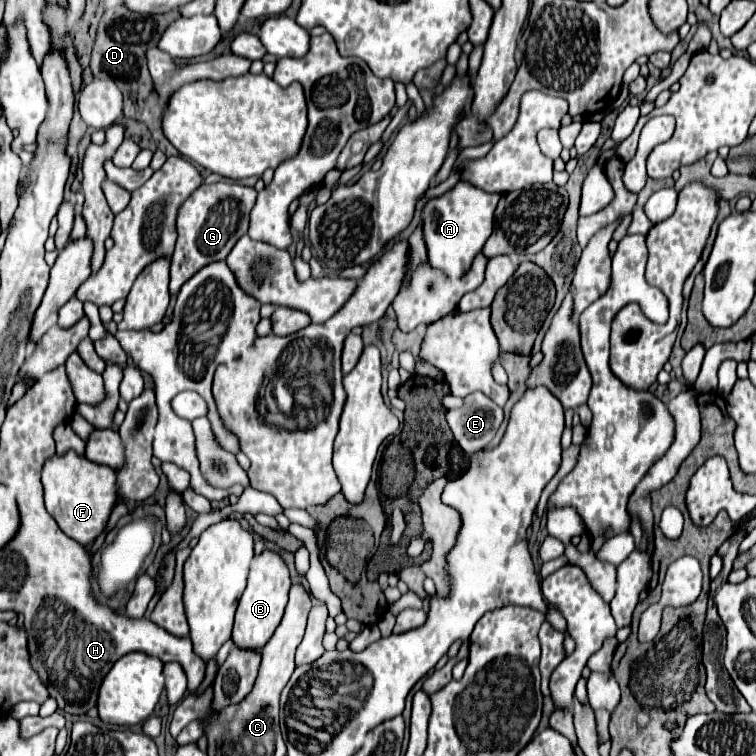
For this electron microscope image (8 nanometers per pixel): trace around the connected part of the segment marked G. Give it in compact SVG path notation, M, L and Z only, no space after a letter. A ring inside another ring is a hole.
M216 182L216 184L202 184L198 190L186 198L178 208L176 218L176 250L170 258L170 296L176 296L184 282L188 282L202 266L218 260L226 260L228 252L234 248L238 238L248 230L248 216L252 206L256 204L256 190Z

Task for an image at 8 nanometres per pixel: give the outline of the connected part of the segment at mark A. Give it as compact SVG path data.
M460 180L450 192L424 206L422 210L424 238L432 268L438 268L444 276L450 278L462 278L470 270L474 256L482 252L488 236L492 234L494 210L498 206L498 200L500 200L498 192L488 194L472 186L470 182Z

